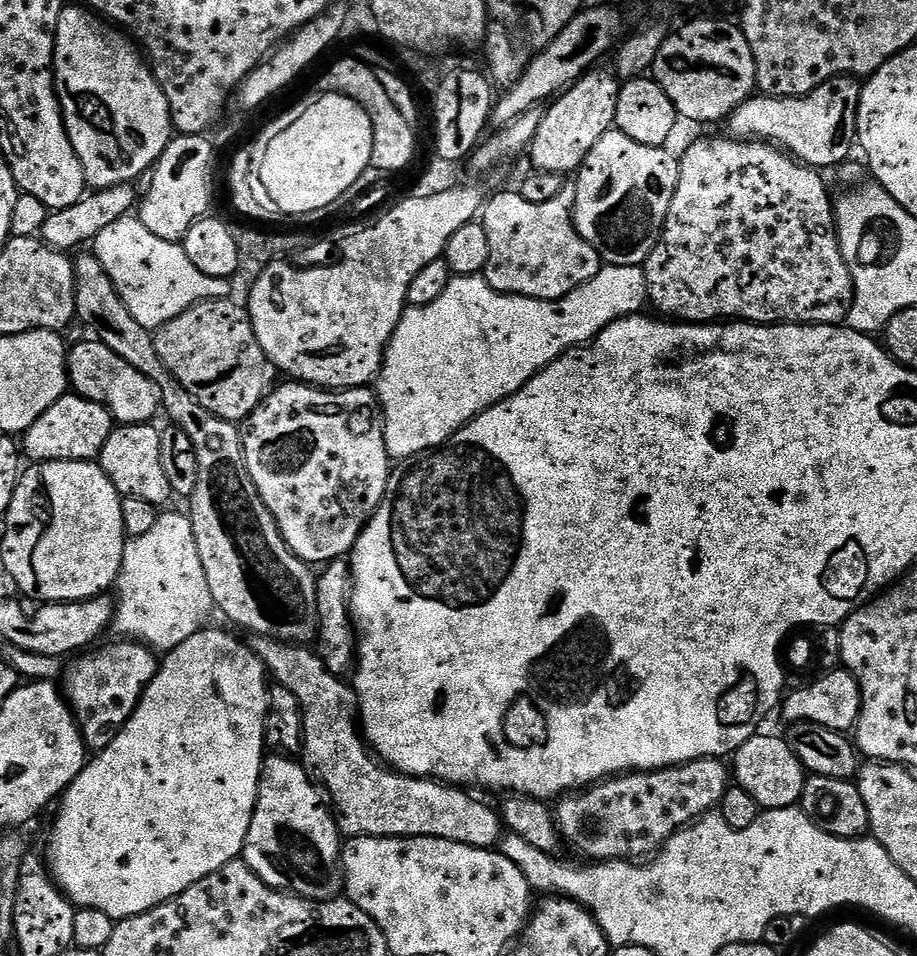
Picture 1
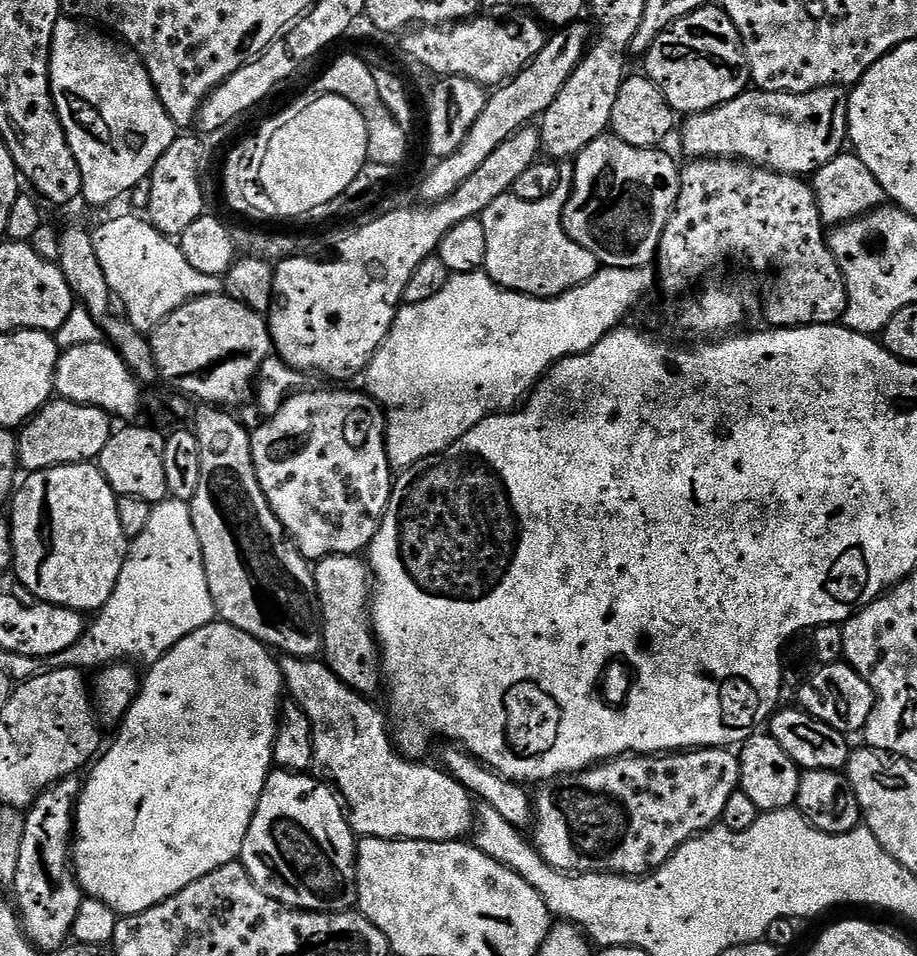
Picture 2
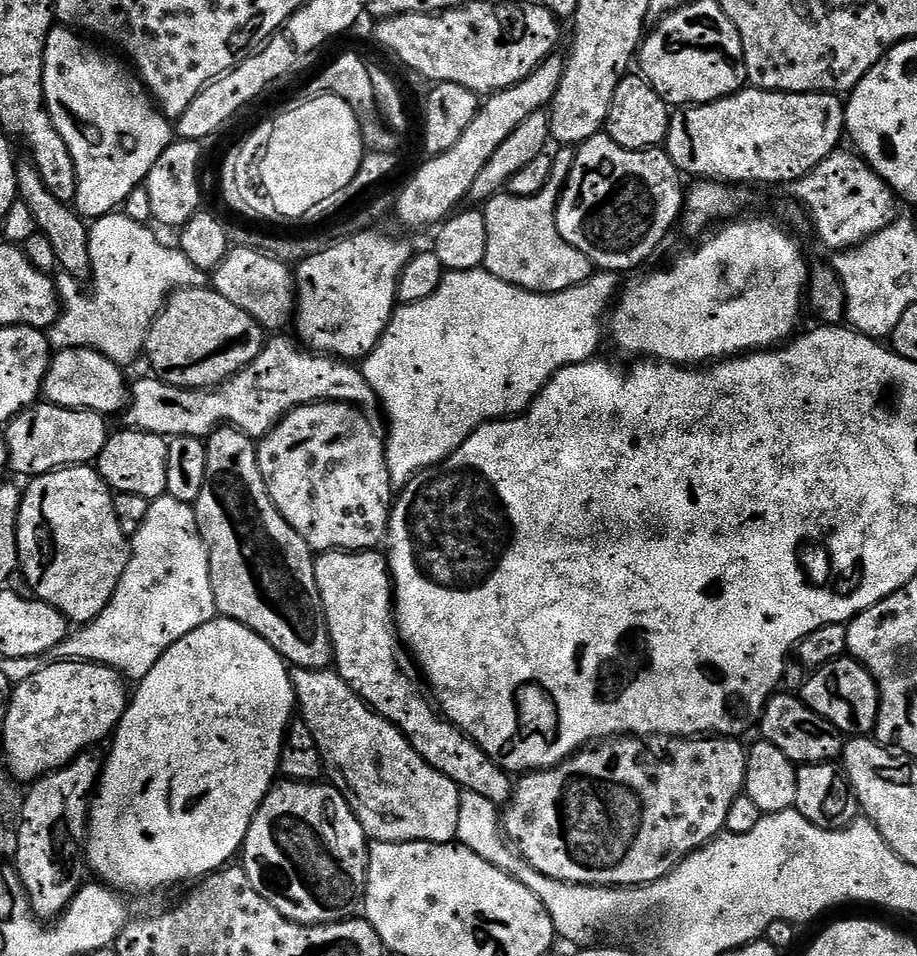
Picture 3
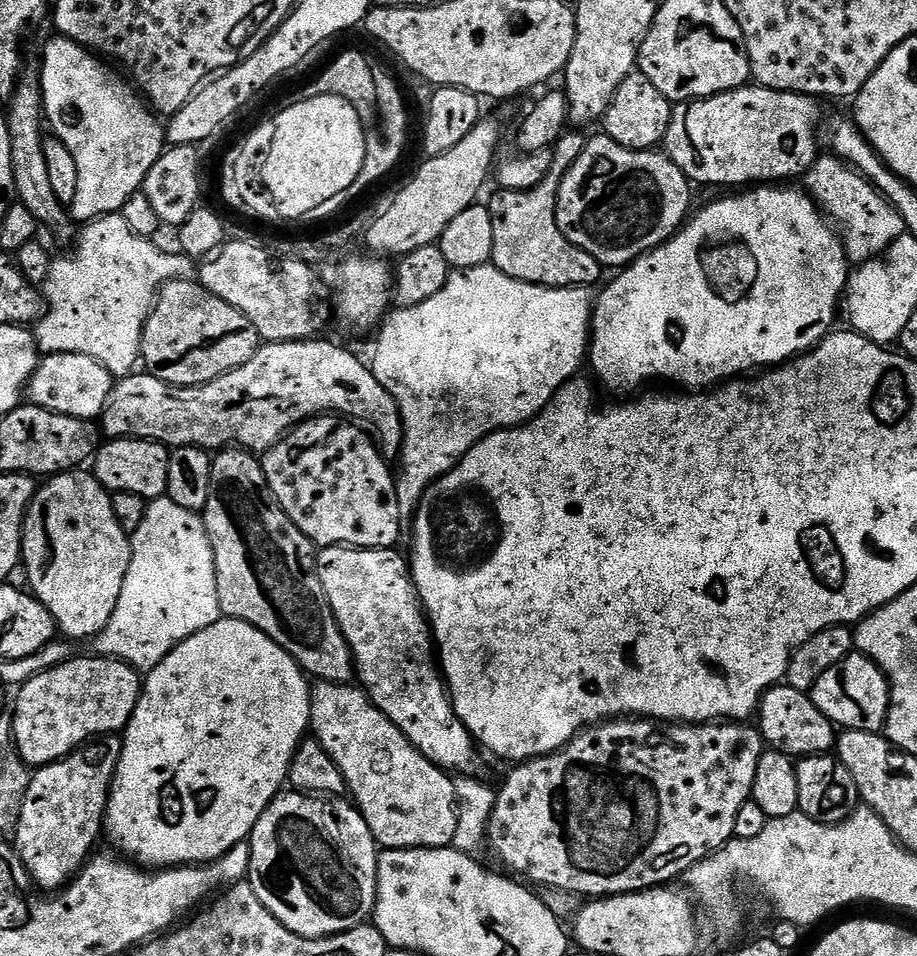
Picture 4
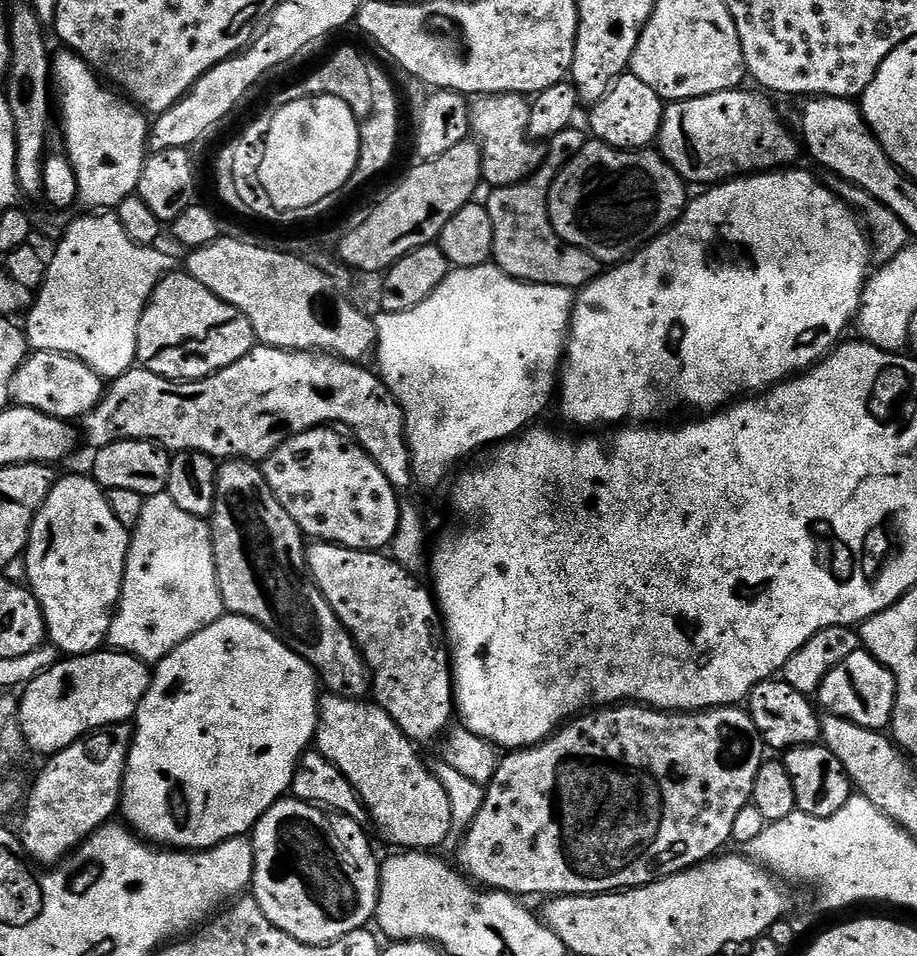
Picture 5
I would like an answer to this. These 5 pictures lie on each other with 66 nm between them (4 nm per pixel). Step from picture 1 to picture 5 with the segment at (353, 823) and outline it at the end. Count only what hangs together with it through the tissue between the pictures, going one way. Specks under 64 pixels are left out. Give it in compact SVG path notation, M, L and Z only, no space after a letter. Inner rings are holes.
M331 694L325 695L320 702L320 717L316 723L316 738L314 744L318 751L323 754L331 764L338 766L338 770L342 770L342 774L348 779L350 786L354 786L356 795L359 796L360 800L364 803L370 820L372 816L373 822L376 823L377 830L380 831L390 843L397 844L395 846L397 849L436 850L436 847L438 847L447 836L451 837L453 835L450 802L446 790L442 786L442 782L436 777L436 773L431 767L427 768L427 766L416 757L416 751L418 751L417 745L409 740L408 737L404 736L400 727L375 703L365 702L364 700L351 700L350 698L342 698L341 696Z

